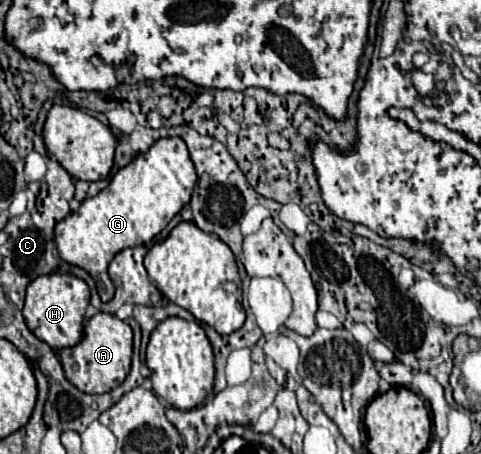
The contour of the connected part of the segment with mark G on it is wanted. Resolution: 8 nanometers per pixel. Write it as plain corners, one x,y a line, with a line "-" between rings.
181,138
155,140
147,152
133,158
125,168
119,168
107,188
83,200
77,212
71,212
55,224
55,242
61,258
67,264
87,270
97,282
101,300
109,302
113,298
113,282
107,266
113,256
127,246
141,246
155,238
189,204
195,184
197,172
185,142

